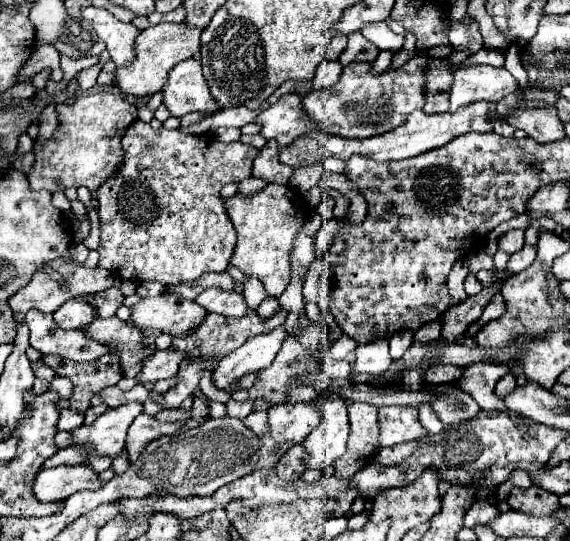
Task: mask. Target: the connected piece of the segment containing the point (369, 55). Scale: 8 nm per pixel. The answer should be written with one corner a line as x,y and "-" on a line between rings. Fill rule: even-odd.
355,32
355,34
349,34
347,36
349,42
347,42
347,48
343,50
343,54
339,56
339,62
343,66
351,64
351,62
373,62
379,54
379,50
363,38
363,34

